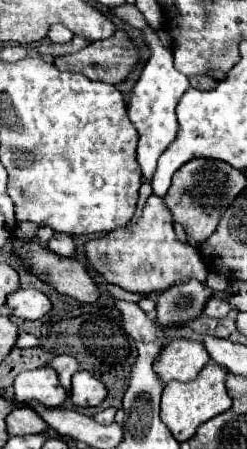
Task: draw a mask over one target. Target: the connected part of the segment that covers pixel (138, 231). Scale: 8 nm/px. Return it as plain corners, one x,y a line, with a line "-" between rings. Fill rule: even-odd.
150,196
142,208
136,224
120,226
106,236
88,240
84,244
88,262
104,276
106,282
118,284
120,288
134,294
152,294
170,288
178,280
196,278
206,280
206,266
196,248
176,240
172,228
172,214
168,214
162,198

